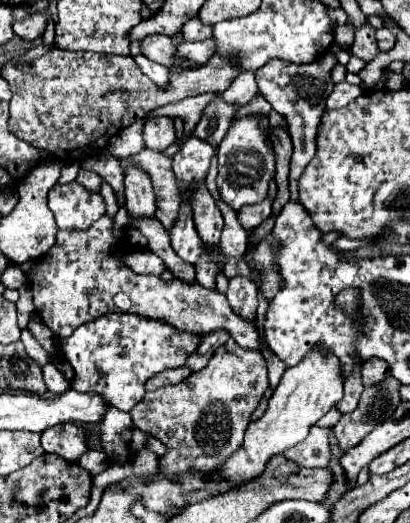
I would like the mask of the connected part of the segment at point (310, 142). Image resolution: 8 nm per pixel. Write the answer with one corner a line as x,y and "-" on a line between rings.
326,53
326,57
320,57
306,65
270,59
264,67
256,71
260,95
274,107
274,111
278,111
286,119
288,133
294,143
294,153
290,161
290,199
298,199
298,179
316,153
316,127
326,109
326,97
334,91
334,81
330,73
336,63
336,55

